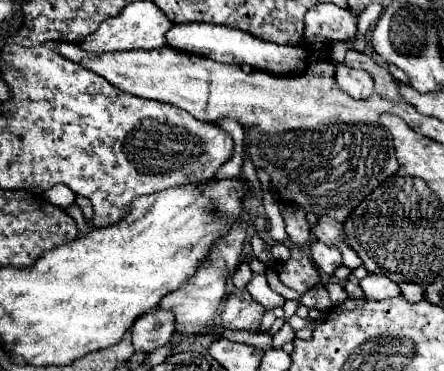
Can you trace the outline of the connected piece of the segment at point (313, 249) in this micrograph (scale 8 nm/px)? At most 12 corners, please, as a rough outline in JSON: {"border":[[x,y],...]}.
{"border":[[310,242],[314,264],[326,272],[342,264],[340,252],[322,242]]}

